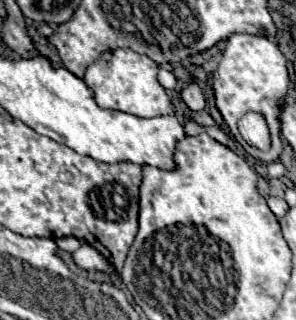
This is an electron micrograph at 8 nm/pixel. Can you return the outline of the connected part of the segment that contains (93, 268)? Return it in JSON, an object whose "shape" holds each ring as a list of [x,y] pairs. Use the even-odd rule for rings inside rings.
{"shape":[[[82,244],[76,252],[72,252],[72,260],[78,268],[86,272],[100,272],[106,276],[114,276],[114,268],[108,264],[108,260],[88,244]]]}

